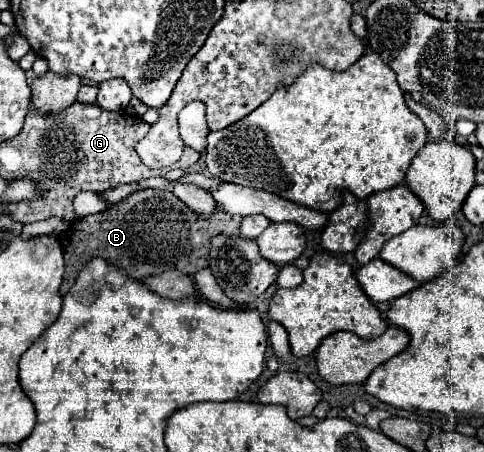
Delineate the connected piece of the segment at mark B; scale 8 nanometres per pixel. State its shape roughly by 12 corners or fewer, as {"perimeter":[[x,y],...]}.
{"perimeter":[[136,191],[58,237],[60,293],[92,257],[132,279],[208,267],[240,215]]}

